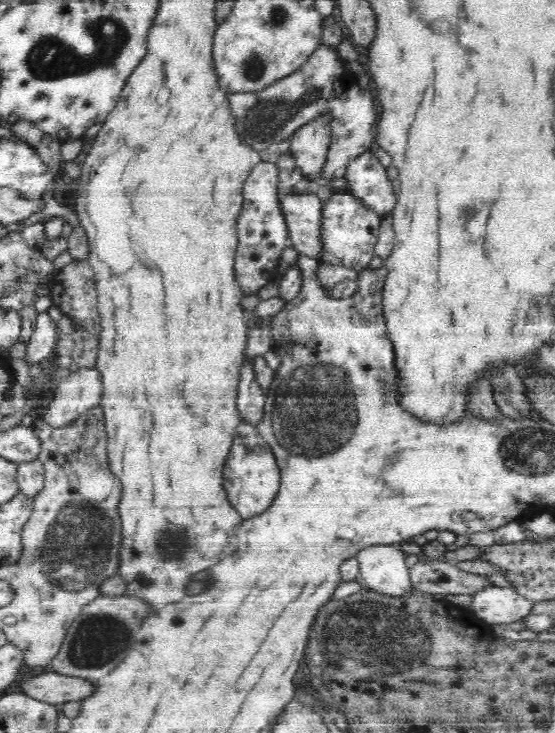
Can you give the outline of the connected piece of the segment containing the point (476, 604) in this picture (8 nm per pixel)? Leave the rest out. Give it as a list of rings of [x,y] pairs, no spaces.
[[[488,585],[471,593],[471,614],[489,628],[499,624],[520,621],[533,607],[512,588]]]

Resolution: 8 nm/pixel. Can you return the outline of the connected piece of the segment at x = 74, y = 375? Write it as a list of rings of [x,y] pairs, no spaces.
[[[72,369],[66,379],[60,380],[55,385],[52,398],[46,404],[46,414],[40,419],[43,424],[52,426],[53,429],[69,427],[76,419],[80,419],[86,411],[98,407],[102,396],[102,383],[97,369]]]

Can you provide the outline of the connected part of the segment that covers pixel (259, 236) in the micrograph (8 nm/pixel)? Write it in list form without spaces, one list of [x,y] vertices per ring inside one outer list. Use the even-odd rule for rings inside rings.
[[[257,164],[243,186],[244,206],[237,218],[238,247],[235,273],[244,295],[258,294],[270,280],[276,278],[276,268],[282,252],[288,246],[288,233],[278,203],[279,170],[275,164]]]

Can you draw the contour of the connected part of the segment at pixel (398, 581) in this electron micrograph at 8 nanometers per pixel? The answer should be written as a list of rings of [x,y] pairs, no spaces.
[[[378,544],[363,548],[355,556],[360,569],[360,583],[363,588],[370,589],[388,596],[402,596],[411,589],[408,566],[404,558],[405,554],[400,551],[397,544]]]

